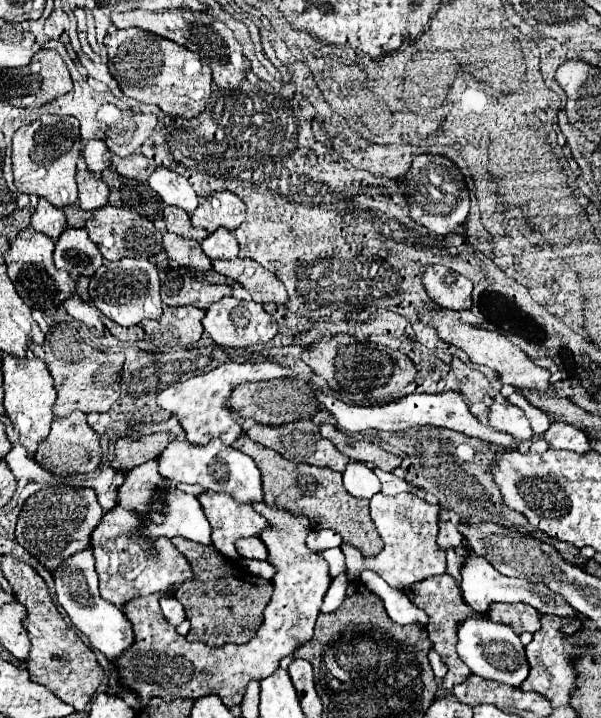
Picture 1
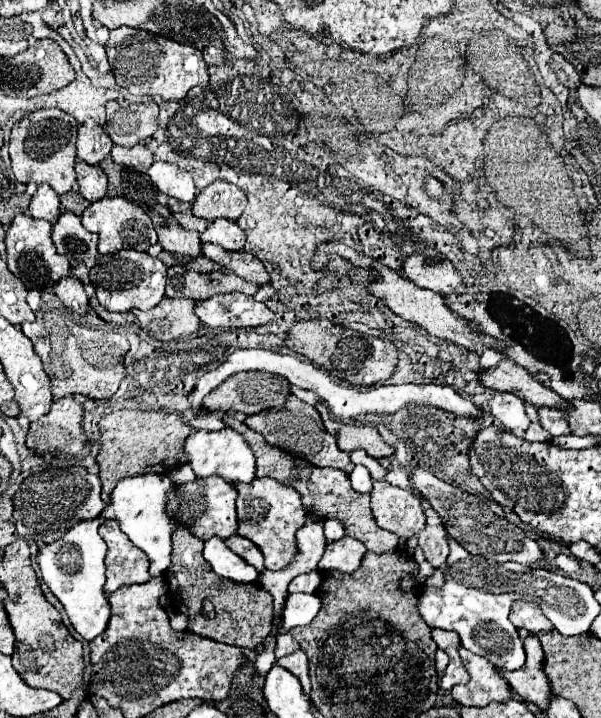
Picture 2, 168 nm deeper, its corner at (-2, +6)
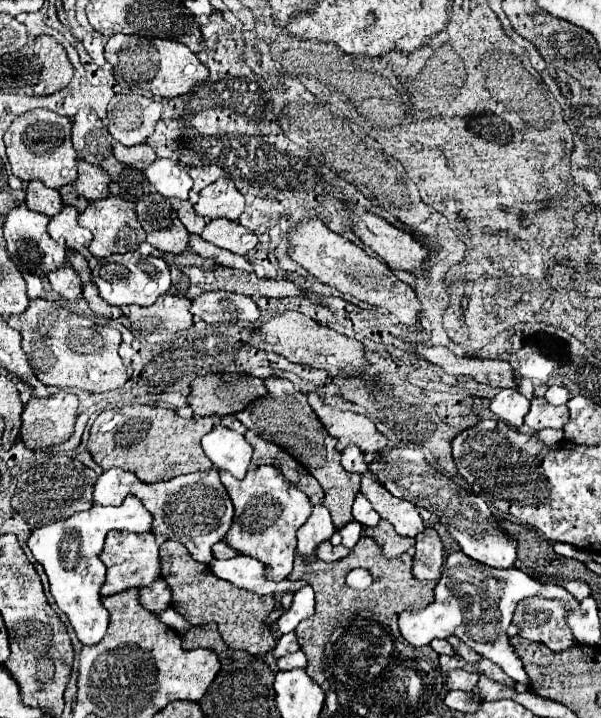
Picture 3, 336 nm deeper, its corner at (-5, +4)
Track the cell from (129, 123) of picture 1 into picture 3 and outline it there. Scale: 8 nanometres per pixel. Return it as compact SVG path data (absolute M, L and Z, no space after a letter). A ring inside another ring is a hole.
M115 94L107 108L111 136L125 144L143 144L161 116L161 100L141 94Z

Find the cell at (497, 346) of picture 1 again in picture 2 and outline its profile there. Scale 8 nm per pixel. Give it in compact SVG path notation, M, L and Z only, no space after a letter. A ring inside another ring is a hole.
M342 242L320 244L318 256L312 260L312 266L314 266L316 270L322 270L322 268L328 264L328 256L330 256L330 254L340 254L340 256L348 258L354 266L376 268L376 270L382 274L382 280L380 280L380 282L372 282L370 292L372 292L376 298L382 298L384 304L386 304L392 312L396 312L398 316L402 316L402 318L406 318L406 320L410 320L410 322L416 322L418 326L422 326L424 330L428 330L428 334L430 334L432 338L440 338L440 340L446 340L446 342L454 342L454 344L464 346L466 350L472 350L472 352L478 352L478 348L492 348L492 350L498 350L498 352L504 350L504 342L500 342L496 336L490 336L490 334L482 332L482 330L478 328L476 322L456 316L440 294L416 286L416 284L414 284L412 280L408 280L406 276L402 276L402 274L398 274L398 272L386 268L386 266L380 264L380 262L374 262L374 260L368 258L368 256L362 256L362 254L354 252L352 248L344 246Z

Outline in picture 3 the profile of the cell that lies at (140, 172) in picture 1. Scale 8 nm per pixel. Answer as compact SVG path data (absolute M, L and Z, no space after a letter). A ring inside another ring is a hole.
M115 144L113 146L113 156L127 164L127 166L133 166L133 168L139 168L139 170L145 170L157 156L155 152L151 150L149 144L137 144L137 146L123 146L123 144Z

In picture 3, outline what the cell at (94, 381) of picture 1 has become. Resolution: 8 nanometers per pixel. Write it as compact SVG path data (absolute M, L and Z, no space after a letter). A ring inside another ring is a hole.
M31 300L27 310L17 316L9 316L7 324L21 332L21 348L27 354L29 366L35 370L35 376L45 386L55 388L81 388L87 392L107 392L121 388L127 382L127 372L123 366L117 348L121 344L121 334L101 316L81 316L73 312L41 312L41 300Z

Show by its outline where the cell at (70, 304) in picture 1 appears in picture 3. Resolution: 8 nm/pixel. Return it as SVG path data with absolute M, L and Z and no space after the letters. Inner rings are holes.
M63 264L61 268L47 274L47 280L51 282L53 290L63 296L69 302L75 302L81 298L81 280L73 268Z

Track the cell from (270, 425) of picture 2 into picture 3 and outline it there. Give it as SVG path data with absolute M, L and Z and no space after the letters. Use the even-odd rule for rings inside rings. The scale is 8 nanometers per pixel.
M265 378L265 386L267 386L269 394L251 402L247 408L237 412L235 418L245 428L255 430L261 438L277 442L277 446L287 450L295 460L299 460L305 466L305 470L311 476L317 478L317 482L321 484L321 488L325 492L323 506L331 512L335 528L341 530L345 524L353 522L351 506L355 502L355 496L359 494L359 480L361 480L359 474L351 474L351 472L343 470L343 466L339 462L341 454L335 450L337 442L335 442L335 438L331 438L327 434L327 430L319 422L317 414L311 410L305 394L297 392L295 386L283 378Z

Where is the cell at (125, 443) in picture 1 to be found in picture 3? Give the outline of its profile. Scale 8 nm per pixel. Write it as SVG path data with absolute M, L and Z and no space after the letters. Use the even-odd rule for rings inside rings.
M125 406L105 410L91 426L87 450L101 470L113 466L133 472L143 482L165 482L179 474L211 470L211 460L201 450L201 438L213 428L213 418L181 418L173 410L155 406Z

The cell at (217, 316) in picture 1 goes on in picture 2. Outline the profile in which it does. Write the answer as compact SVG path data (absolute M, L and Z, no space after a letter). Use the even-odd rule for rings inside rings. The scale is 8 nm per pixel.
M240 292L220 294L204 302L196 302L194 312L202 324L210 328L256 328L276 318L276 312L272 312L266 304Z

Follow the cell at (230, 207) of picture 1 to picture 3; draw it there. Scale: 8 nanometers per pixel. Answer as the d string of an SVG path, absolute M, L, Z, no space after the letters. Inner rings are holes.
M219 178L213 184L205 186L199 192L199 202L195 204L195 212L203 218L227 218L237 220L245 210L245 198L239 194L235 184L229 178Z

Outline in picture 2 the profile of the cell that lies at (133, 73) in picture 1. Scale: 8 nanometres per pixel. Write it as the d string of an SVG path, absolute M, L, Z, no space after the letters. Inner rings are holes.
M128 26L110 30L106 54L118 86L124 86L130 94L160 96L162 100L182 100L190 88L208 86L208 66L202 58L202 52L158 34Z

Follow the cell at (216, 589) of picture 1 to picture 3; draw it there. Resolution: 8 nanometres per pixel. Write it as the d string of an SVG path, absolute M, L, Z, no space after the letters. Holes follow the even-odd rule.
M165 540L161 544L159 556L161 556L161 578L171 588L171 608L177 610L177 614L181 614L191 626L215 622L223 642L229 648L245 650L255 656L263 656L269 650L273 650L275 638L269 626L265 624L267 614L275 608L273 594L261 596L215 578L209 566L195 562L187 554L187 548L179 542Z

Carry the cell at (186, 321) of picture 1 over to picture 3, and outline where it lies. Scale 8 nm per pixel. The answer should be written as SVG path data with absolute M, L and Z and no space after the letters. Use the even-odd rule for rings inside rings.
M163 294L151 306L129 306L131 328L137 330L149 344L171 340L177 332L191 328L193 316L189 312L191 300Z

